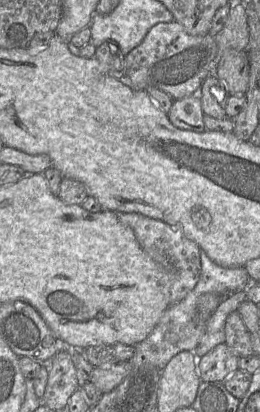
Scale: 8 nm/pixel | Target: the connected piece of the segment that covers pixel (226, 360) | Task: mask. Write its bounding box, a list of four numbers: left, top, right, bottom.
[197,343,238,382]

